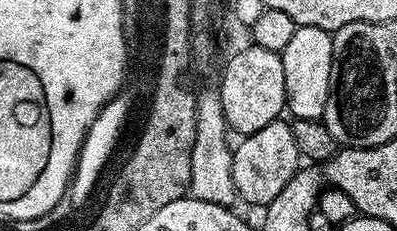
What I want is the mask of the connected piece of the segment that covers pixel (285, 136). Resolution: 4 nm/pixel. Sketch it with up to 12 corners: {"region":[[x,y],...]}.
{"region":[[278,119],[233,150],[237,198],[268,206],[300,168]]}

